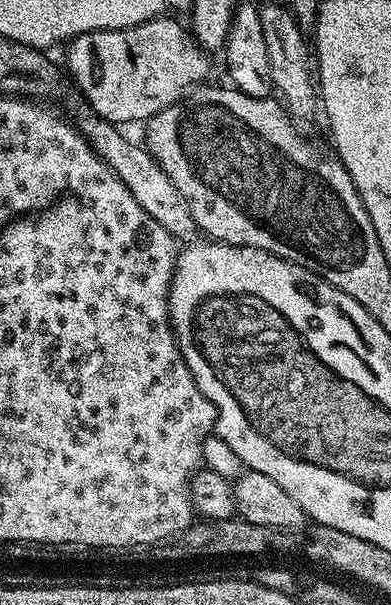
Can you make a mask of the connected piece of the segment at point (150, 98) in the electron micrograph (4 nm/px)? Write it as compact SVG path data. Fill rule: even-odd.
M169 16L151 18L141 26L127 26L125 30L95 30L79 34L67 43L68 70L72 73L71 81L75 89L84 95L84 99L107 122L125 124L124 122L147 123L158 112L181 101L188 91L201 85L208 74L208 58L201 46L192 37L187 25L175 22Z

